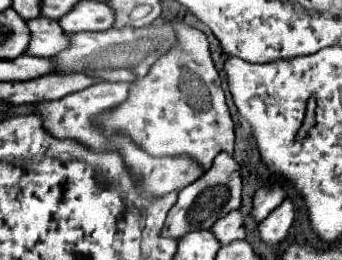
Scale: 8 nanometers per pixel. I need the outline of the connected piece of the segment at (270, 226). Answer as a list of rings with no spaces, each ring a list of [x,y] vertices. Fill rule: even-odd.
[[[285,198],[281,206],[277,206],[261,224],[259,224],[259,232],[261,232],[261,238],[267,242],[267,244],[277,244],[281,242],[291,224],[295,220],[295,204],[291,198]]]

